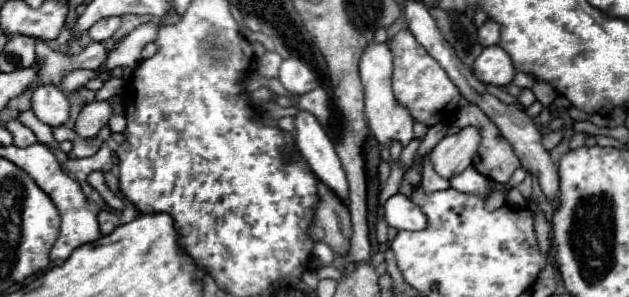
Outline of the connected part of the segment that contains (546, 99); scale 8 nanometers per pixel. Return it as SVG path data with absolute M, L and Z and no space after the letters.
M536 82L536 86L532 88L534 96L544 104L544 106L550 106L556 98L556 92L552 90L552 86L548 82Z

